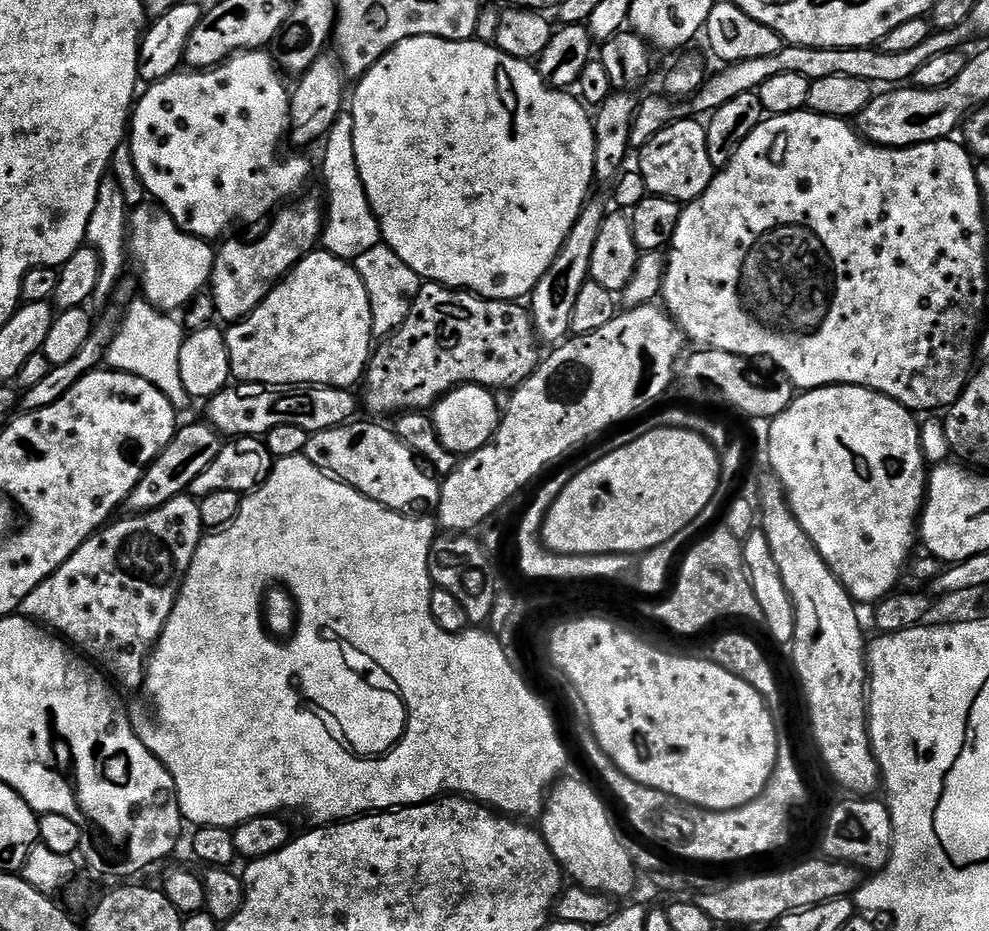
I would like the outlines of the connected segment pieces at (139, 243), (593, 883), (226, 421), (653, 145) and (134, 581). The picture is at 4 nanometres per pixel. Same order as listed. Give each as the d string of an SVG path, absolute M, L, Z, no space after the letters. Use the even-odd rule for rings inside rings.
M148 204L142 205L141 208L133 207L131 209L128 221L130 256L131 259L136 259L136 264L140 267L138 284L142 289L143 299L160 309L161 312L176 314L179 313L179 308L186 307L203 288L205 291L209 287L212 279L212 268L216 264L216 252L209 241L200 240L196 236L191 236L189 232L183 232L169 212L164 211L159 206Z
M561 779L552 785L538 828L550 846L554 858L577 885L613 898L628 896L636 884L636 868L628 848L616 837L616 828L608 817L608 808L588 784Z
M237 383L214 394L207 401L207 423L221 437L259 437L268 435L274 426L302 426L309 434L330 430L353 419L358 400L346 388L327 388L321 384L293 386L291 384L245 384ZM235 386L237 388L235 388Z
M695 119L675 120L673 124L654 134L654 138L650 138L650 142L646 142L646 146L638 152L638 170L646 182L649 193L670 198L681 206L699 198L710 186L714 175L708 149L707 127Z
M188 494L170 498L166 506L125 517L125 520L117 519L109 523L82 546L78 546L78 550L74 550L74 554L66 558L66 562L62 562L62 566L58 566L58 570L54 570L50 578L38 582L38 586L34 586L30 594L26 594L18 612L59 634L69 645L79 649L89 661L99 665L121 689L140 690L144 686L148 657L152 655L166 626L166 618L170 618L170 610L174 608L176 596L206 529L199 503Z

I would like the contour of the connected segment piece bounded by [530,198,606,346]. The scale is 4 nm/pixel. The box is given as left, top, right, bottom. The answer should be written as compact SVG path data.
M596 198L589 199L584 209L578 214L578 222L574 222L574 230L566 238L562 250L558 250L558 258L550 262L550 270L542 274L536 289L530 297L530 315L536 327L536 335L545 345L556 346L571 333L570 318L574 314L574 301L577 300L582 286L589 280L590 254L594 254L594 242L598 242L598 230L602 230L602 222L606 215L606 207Z

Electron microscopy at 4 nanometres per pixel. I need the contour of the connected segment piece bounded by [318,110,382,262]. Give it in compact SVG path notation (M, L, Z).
M345 110L334 118L327 136L322 141L324 161L318 164L318 176L324 179L324 192L328 195L322 233L323 251L334 254L340 260L354 262L366 250L382 243L378 218L366 198L366 186L362 186L362 174L358 174L358 158L354 154L354 118Z

